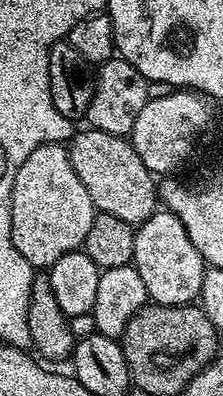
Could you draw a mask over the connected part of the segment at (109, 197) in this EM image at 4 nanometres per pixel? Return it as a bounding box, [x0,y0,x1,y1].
[66,127,158,227]

